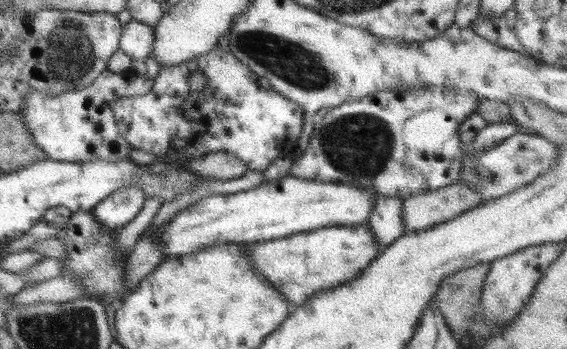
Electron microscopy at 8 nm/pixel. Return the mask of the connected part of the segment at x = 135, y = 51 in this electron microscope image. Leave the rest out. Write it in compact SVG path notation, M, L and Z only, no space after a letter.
M132 19L123 25L119 49L132 59L145 60L152 52L154 39L154 27Z

